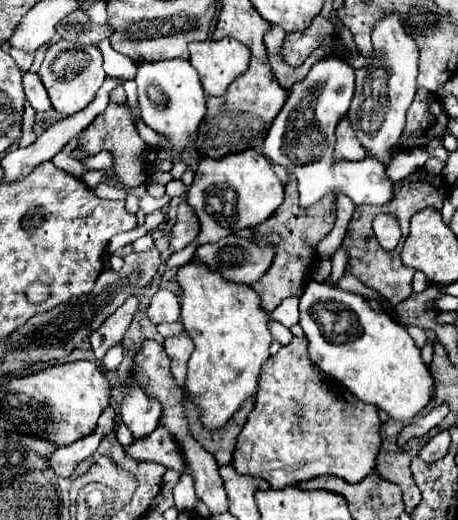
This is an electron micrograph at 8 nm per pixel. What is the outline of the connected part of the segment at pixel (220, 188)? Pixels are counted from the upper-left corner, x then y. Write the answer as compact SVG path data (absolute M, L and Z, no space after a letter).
M255 149L229 153L219 159L201 157L197 163L195 181L191 189L187 191L187 203L195 209L199 217L201 233L195 239L195 243L191 243L183 251L173 253L163 263L163 273L177 271L185 263L189 263L189 259L195 253L195 247L199 247L201 243L215 243L229 233L235 233L239 229L253 227L259 221L265 221L283 203L283 185L273 173L271 163L263 155L259 155Z

